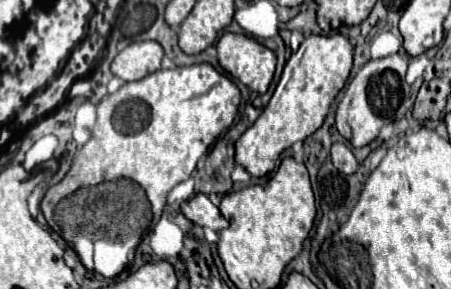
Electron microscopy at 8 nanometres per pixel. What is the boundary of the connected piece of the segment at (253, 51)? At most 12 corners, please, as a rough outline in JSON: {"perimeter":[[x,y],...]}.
{"perimeter":[[223,33],[219,65],[257,93],[275,53],[249,35]]}

